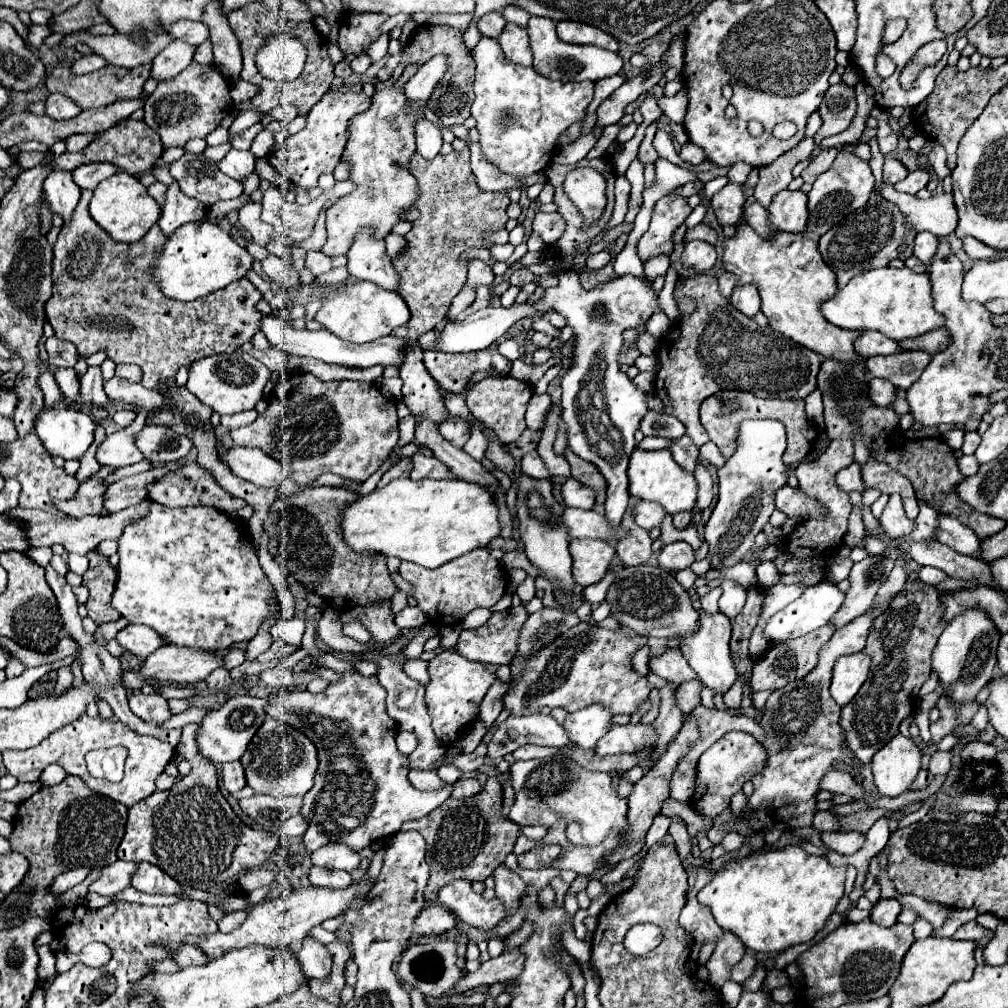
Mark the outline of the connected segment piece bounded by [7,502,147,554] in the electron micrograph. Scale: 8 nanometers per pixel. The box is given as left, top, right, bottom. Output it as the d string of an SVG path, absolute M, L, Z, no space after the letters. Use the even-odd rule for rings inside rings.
M137 504L137 506L129 506L117 514L109 514L109 516L83 516L83 518L69 518L69 516L57 516L57 514L49 514L49 512L41 512L41 510L23 510L23 508L15 508L11 512L7 512L13 518L19 518L21 522L25 522L27 528L27 540L31 546L41 548L41 546L53 546L53 544L61 544L67 552L75 552L75 554L89 554L91 550L97 548L97 544L101 540L117 540L123 532L123 528L135 520L139 520L141 516L147 514L147 504Z

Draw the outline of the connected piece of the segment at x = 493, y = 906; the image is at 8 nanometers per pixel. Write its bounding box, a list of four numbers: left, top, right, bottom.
[439,880,523,932]

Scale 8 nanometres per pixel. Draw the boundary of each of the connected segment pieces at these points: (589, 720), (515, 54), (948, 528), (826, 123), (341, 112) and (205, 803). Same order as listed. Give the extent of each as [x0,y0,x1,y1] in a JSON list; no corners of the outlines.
[[563,704,613,748],[497,24,533,66],[937,514,979,556],[813,84,857,154],[269,92,371,188],[119,724,277,892]]

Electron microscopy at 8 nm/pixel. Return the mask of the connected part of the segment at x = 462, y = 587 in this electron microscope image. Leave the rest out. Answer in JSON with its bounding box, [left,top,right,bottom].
[399,548,507,626]

